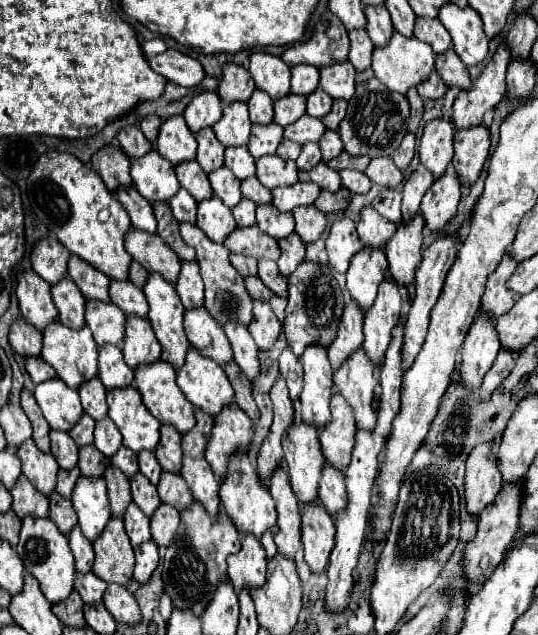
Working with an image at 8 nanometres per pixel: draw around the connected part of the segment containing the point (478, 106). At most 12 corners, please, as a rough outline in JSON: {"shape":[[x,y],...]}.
{"shape":[[499,47],[469,91],[453,103],[455,129],[483,123],[485,111],[505,97],[511,61]]}

